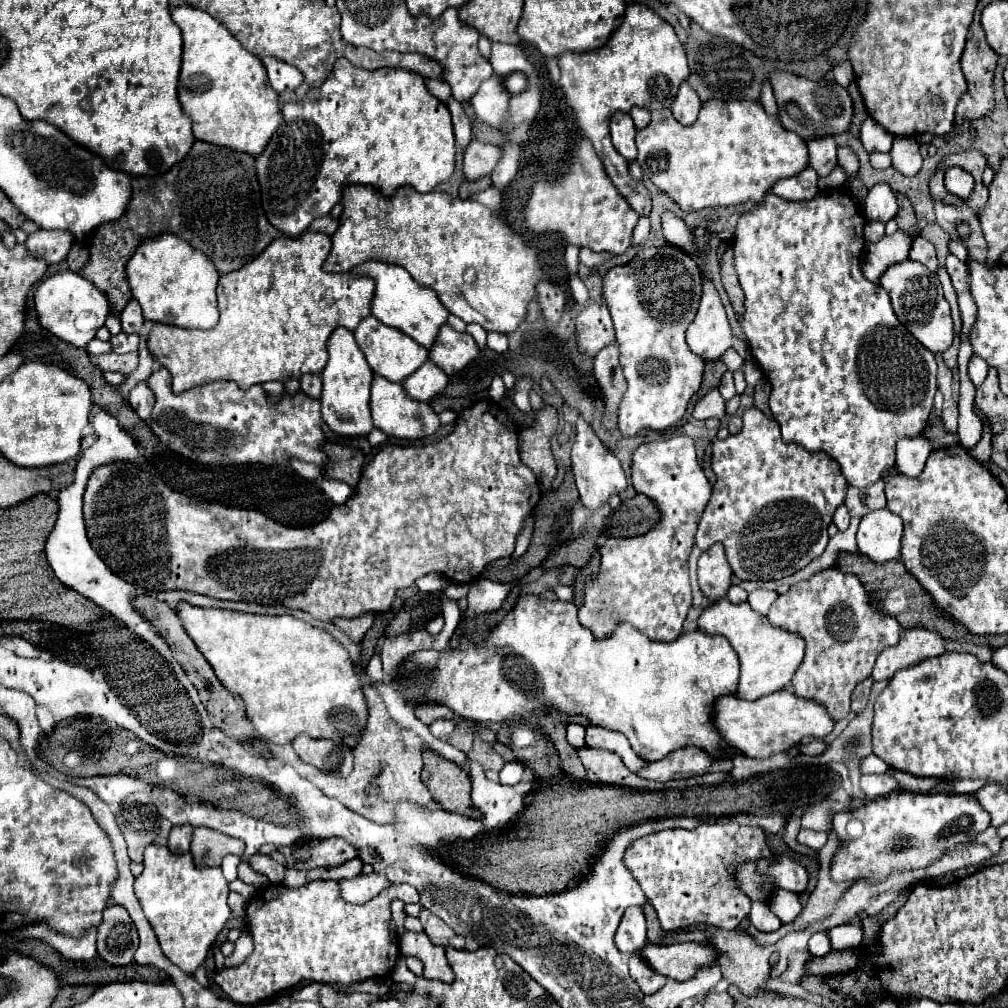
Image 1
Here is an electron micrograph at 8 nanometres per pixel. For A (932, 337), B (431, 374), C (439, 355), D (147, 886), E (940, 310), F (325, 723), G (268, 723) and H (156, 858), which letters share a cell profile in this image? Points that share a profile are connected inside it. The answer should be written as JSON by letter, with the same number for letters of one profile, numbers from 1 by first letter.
{"A":1,"B":2,"C":3,"D":4,"E":1,"F":5,"G":5,"H":4}

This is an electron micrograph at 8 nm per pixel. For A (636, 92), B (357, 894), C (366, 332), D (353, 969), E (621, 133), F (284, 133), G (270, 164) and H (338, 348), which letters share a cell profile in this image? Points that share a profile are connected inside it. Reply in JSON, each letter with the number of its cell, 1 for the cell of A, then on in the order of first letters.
{"A":1,"B":2,"C":3,"D":4,"E":5,"F":6,"G":6,"H":7}

